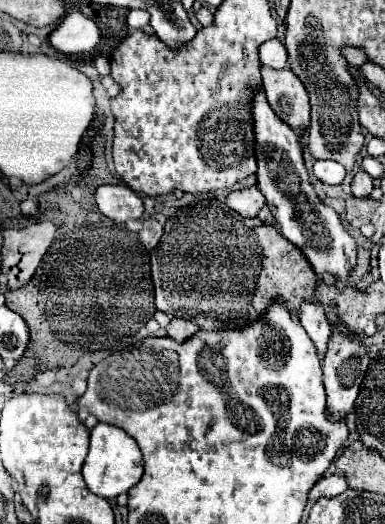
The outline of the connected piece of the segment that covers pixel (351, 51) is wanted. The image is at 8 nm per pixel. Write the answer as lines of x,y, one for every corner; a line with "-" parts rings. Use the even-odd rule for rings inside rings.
344,47
344,57
348,59
348,63
350,63
350,65
356,65
356,67
360,67
360,65
368,63
368,57
366,57
366,53
364,53
362,49

